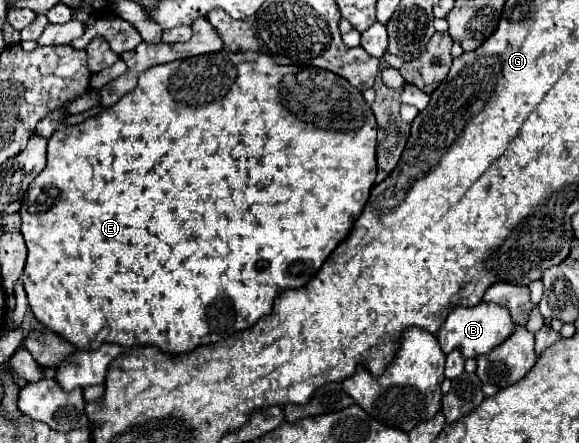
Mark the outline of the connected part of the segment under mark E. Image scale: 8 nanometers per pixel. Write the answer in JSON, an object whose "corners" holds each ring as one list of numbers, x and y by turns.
{"corners":[[221,49,217,53,205,53,205,55,195,55,195,57,187,57,183,61,171,61,165,65,157,65,151,67,147,71,143,71,139,75,139,85,127,93,125,97,121,97,115,105,111,105,109,109,103,109,99,115,89,117,77,125,65,127,65,129,57,129,47,145,47,165,43,169,43,173,39,173,35,177,35,181,29,185,27,195,23,197,21,203,21,219,23,219,23,237,29,249,27,255,27,265,23,271,23,285,29,297,29,307,33,311,33,315,51,331,55,331,57,335,65,337,69,343,73,343,79,349,95,349,101,344,117,343,121,347,133,347,133,345,155,345,165,353,189,353,199,345,209,345,209,343,217,343,229,337,229,323,231,323,231,335,255,325,261,317,271,313,273,301,275,297,285,291,285,289,299,289,303,287,309,279,313,279,313,275,321,269,323,261,331,255,331,251,349,235,353,223,357,221,357,217,363,213,363,207,369,199,369,191,375,183,375,175,377,175,377,161,375,161,375,149,377,149,377,125,375,125,375,117,373,111,369,107,369,103,363,99,361,91,357,91,355,87,351,87,343,77,319,69,319,67,297,67,297,65,277,65,273,63,271,57,263,55,263,53,255,53,255,51,227,51]]}

